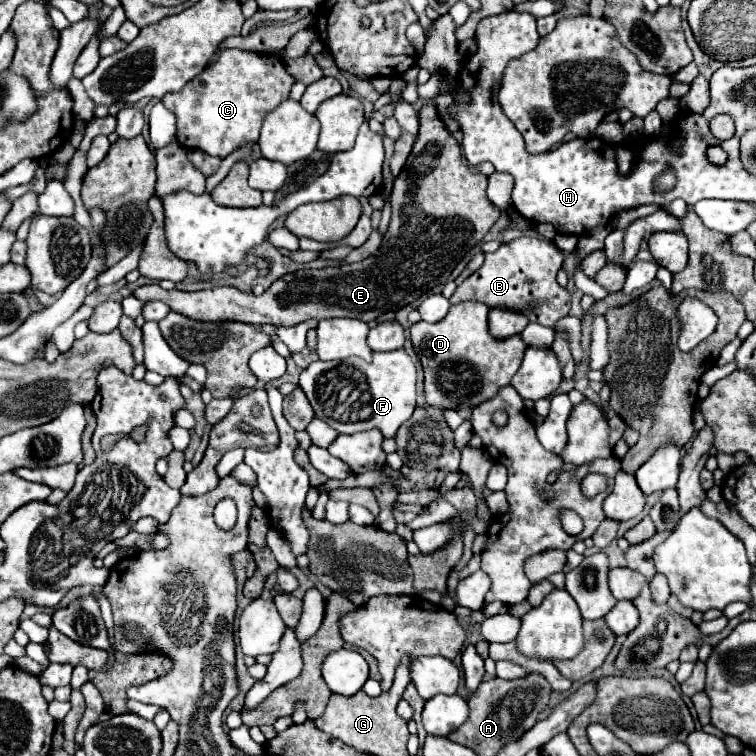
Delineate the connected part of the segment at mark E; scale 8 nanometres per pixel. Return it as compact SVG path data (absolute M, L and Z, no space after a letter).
M425 104L419 110L419 136L407 166L397 176L389 202L391 222L379 252L363 262L323 270L297 270L275 280L261 296L241 292L233 286L219 286L201 292L163 290L157 284L141 286L133 294L143 300L161 300L171 310L201 322L237 320L247 324L297 326L305 320L357 318L375 320L379 314L399 310L411 300L419 300L435 286L443 286L459 260L483 240L497 222L499 210L487 198L487 176L471 172L463 164L461 146L439 118L437 106Z

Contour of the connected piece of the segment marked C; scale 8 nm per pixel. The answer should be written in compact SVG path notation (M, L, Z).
M223 50L217 62L205 68L179 92L167 94L161 102L177 116L177 140L185 148L199 148L211 156L227 158L237 148L259 140L259 128L267 112L289 98L295 80L289 76L277 54L247 50Z

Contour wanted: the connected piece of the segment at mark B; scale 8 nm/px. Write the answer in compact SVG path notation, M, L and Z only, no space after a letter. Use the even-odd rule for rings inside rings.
M521 236L503 242L493 254L485 254L483 268L471 274L451 296L451 304L477 300L489 308L507 308L511 312L525 312L529 322L553 328L555 322L569 312L569 292L557 284L557 272L563 266L563 252L549 240Z

